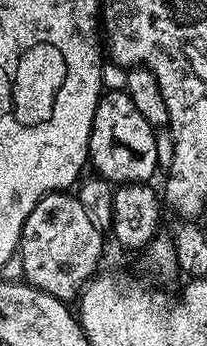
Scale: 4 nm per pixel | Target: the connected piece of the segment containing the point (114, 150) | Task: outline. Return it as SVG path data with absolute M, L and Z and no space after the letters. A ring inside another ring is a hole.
M106 91L98 98L90 132L89 164L93 172L111 183L146 183L159 168L156 157L155 130L140 115L136 103L124 91Z

